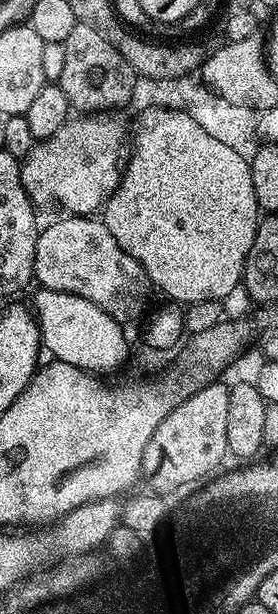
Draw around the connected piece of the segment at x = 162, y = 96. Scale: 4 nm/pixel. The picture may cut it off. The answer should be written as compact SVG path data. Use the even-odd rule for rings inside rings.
M192 77L172 80L137 78L132 86L131 108L141 111L150 107L164 107L173 111L186 112L188 116L193 117L194 121L197 121L198 125L202 125L206 133L221 141L222 145L228 145L243 155L251 152L256 145L259 112L248 106L234 105L207 84L200 81L196 83L194 80L195 78Z

